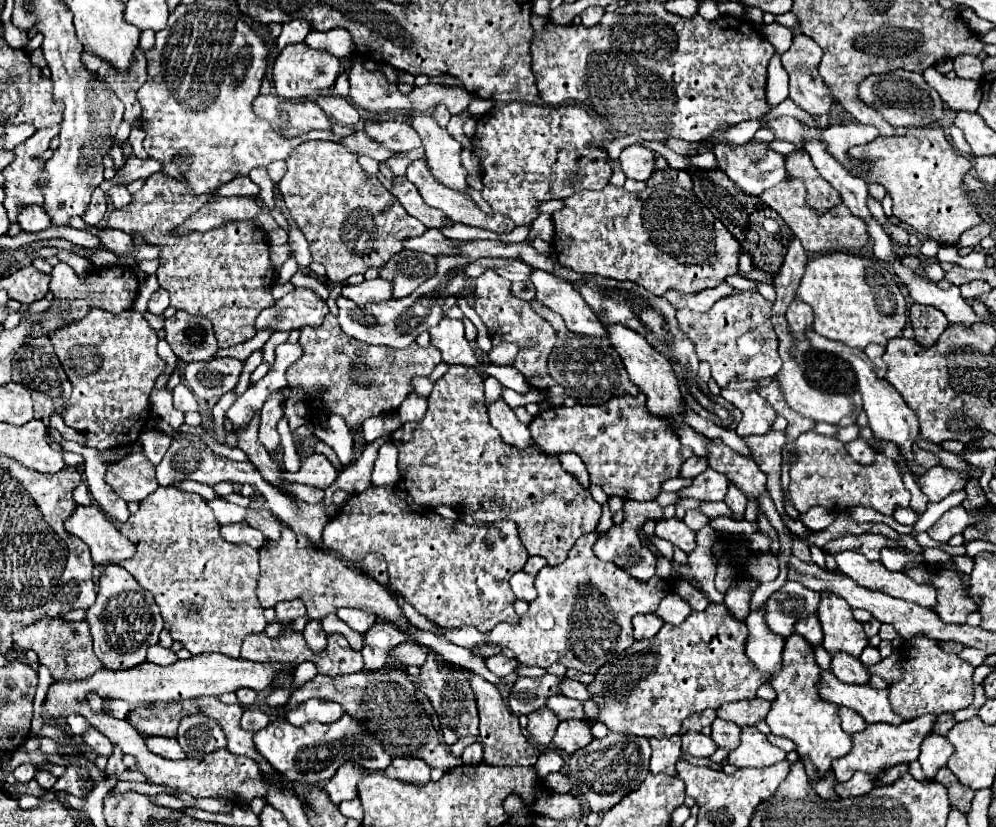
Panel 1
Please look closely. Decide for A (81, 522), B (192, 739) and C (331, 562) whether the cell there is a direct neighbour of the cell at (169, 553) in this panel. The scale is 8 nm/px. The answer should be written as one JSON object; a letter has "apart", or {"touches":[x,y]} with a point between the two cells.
{"A":{"touches":[129,541]},"B":"apart","C":{"touches":[257,581]}}

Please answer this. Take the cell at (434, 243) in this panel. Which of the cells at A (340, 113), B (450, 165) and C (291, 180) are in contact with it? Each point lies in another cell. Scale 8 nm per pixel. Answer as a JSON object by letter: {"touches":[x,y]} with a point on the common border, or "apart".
{"A":"apart","B":"apart","C":{"touches":[410,238]}}

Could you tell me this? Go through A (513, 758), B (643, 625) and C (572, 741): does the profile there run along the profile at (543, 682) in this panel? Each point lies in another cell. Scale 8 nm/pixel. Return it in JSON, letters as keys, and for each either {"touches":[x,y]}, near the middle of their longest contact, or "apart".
{"A":{"touches":[511,710]},"B":"apart","C":"apart"}

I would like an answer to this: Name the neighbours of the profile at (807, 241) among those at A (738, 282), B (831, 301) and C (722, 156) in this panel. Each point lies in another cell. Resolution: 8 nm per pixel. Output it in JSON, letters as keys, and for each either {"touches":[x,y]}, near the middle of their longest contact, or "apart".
{"A":"apart","B":{"touches":[834,251]},"C":{"touches":[774,185]}}

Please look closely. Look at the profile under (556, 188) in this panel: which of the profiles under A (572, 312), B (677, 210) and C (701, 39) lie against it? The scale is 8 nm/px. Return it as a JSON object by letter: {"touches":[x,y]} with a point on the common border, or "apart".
{"A":"apart","B":{"touches":[584,189]},"C":{"touches":[586,110]}}

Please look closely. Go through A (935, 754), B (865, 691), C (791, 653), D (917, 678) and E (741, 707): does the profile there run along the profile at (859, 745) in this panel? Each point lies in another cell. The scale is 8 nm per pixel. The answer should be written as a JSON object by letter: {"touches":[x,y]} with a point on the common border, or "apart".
{"A":{"touches":[921,743]},"B":{"touches":[886,722]},"C":{"touches":[842,755]},"D":{"touches":[922,715]},"E":"apart"}

